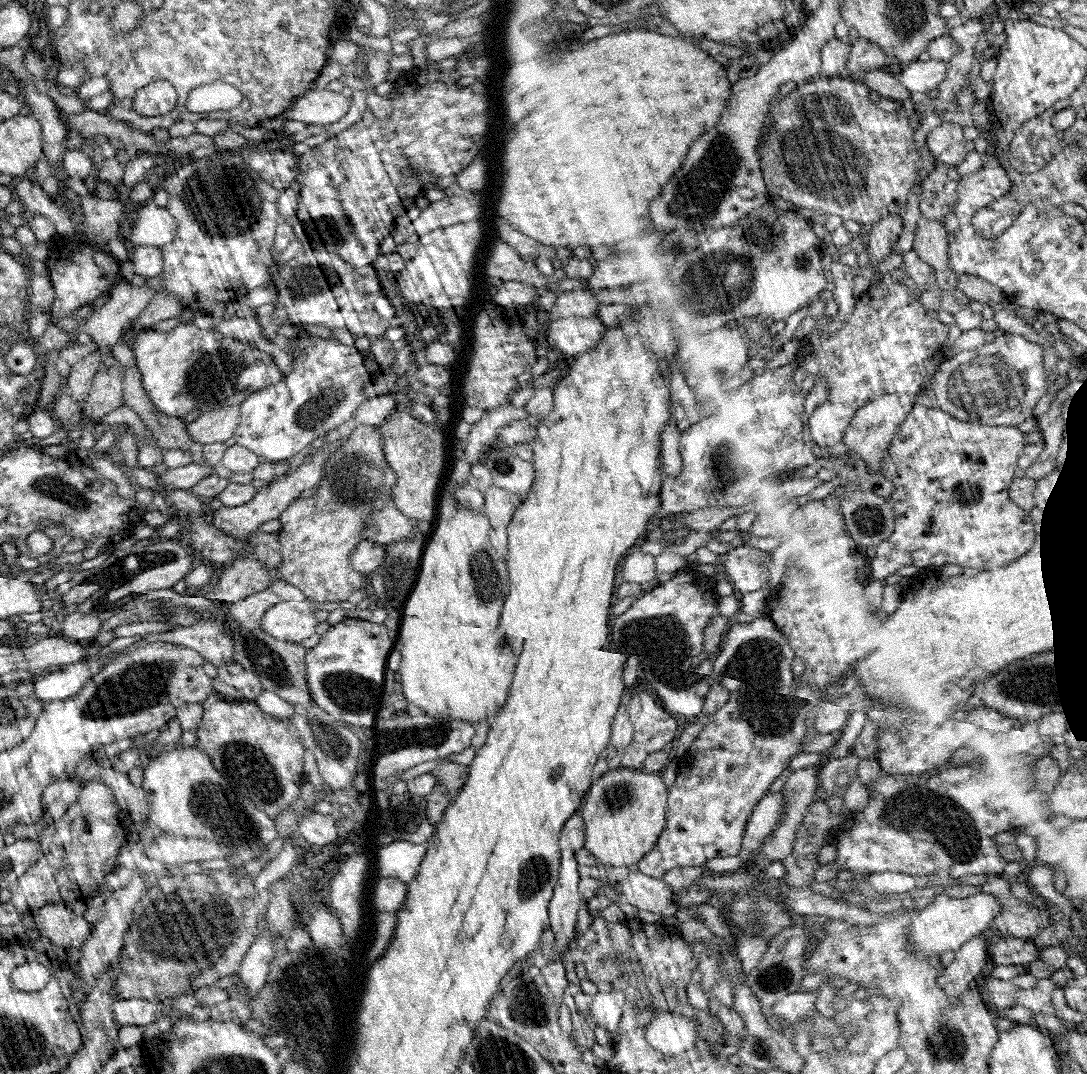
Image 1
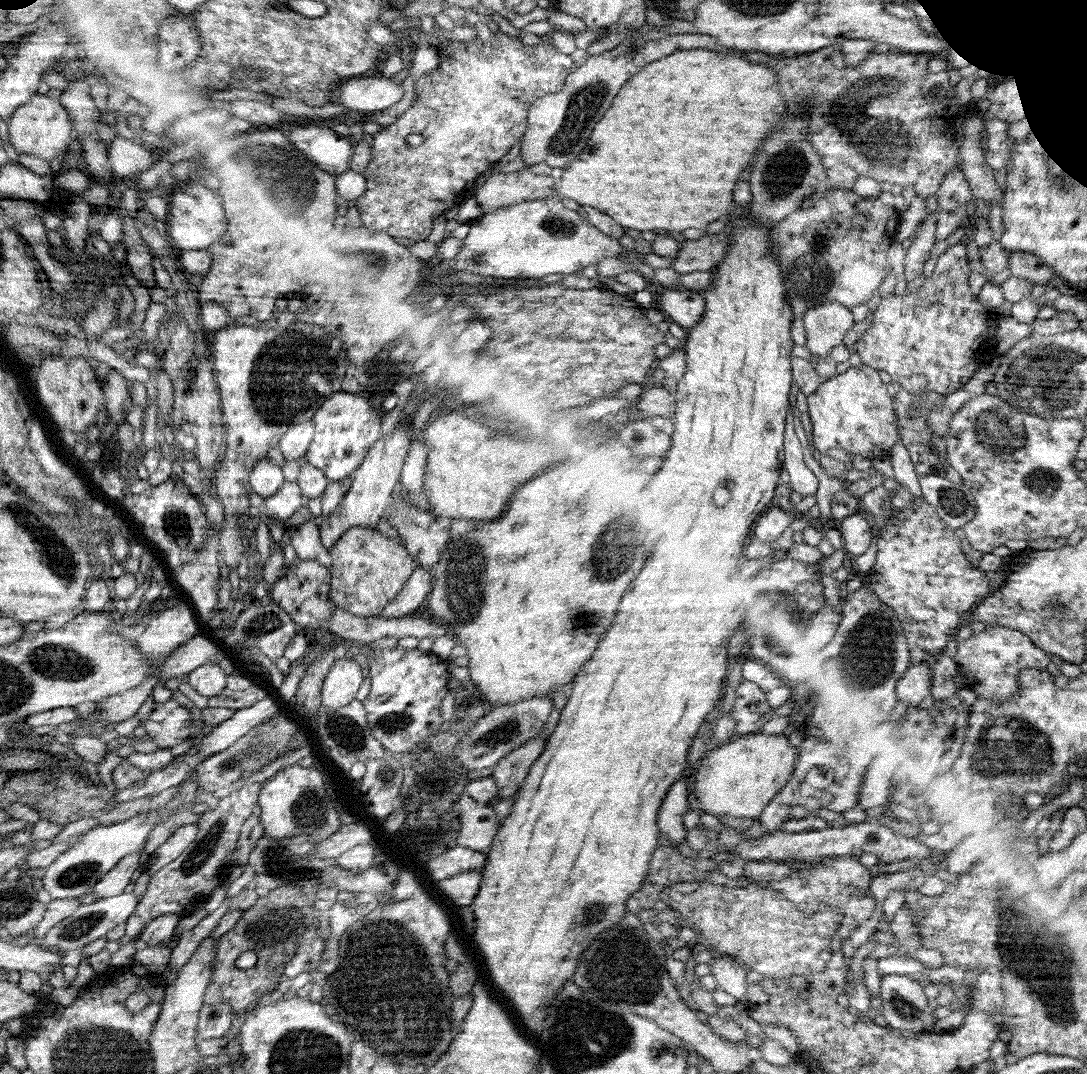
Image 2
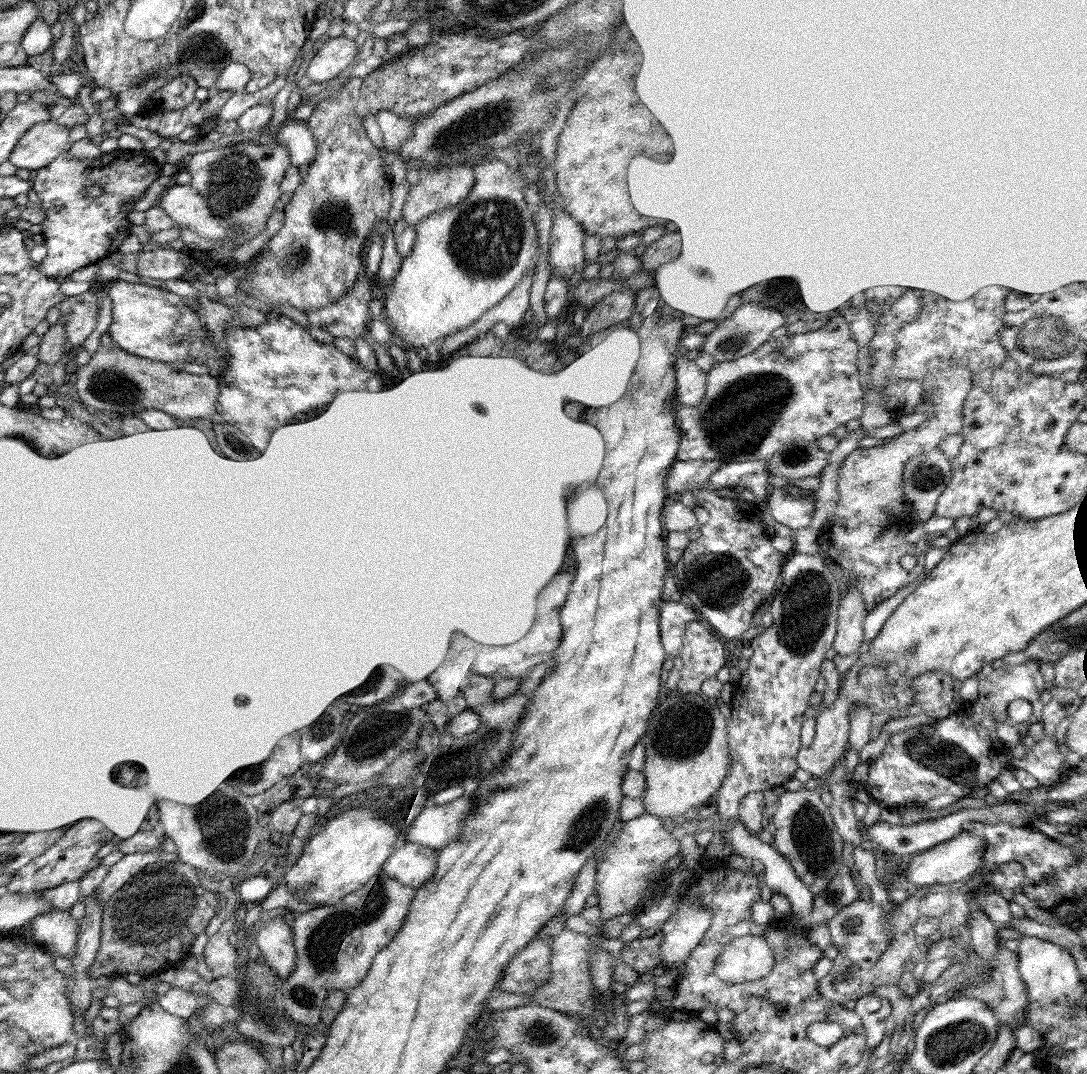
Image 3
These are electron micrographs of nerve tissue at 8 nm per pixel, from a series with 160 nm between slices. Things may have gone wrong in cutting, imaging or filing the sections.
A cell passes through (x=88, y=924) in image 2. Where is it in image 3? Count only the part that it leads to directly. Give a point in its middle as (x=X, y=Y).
(x=36, y=843)

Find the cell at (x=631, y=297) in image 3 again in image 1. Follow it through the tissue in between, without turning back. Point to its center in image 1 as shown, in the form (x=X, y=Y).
(x=576, y=303)

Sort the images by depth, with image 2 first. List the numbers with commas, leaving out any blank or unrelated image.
2, 1, 3

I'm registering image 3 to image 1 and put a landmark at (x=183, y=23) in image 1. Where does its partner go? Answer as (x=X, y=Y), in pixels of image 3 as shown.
(x=201, y=9)

